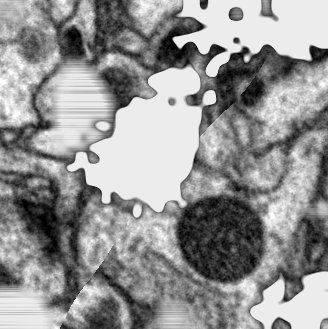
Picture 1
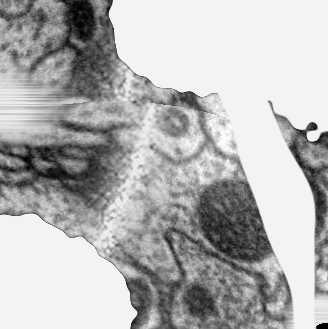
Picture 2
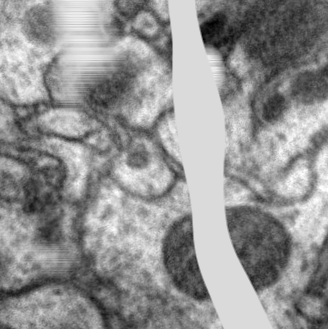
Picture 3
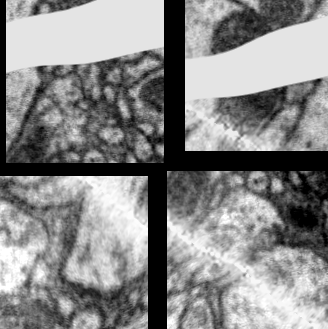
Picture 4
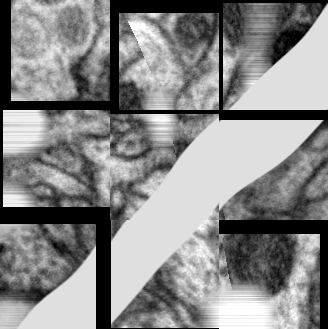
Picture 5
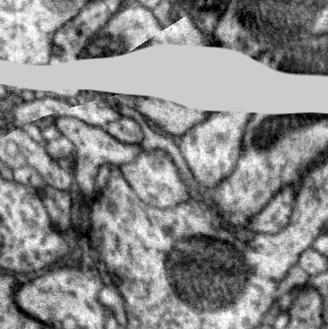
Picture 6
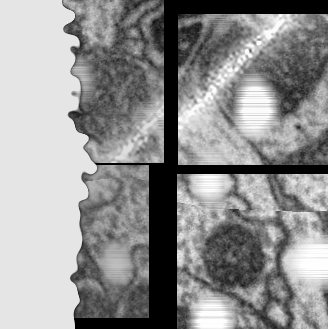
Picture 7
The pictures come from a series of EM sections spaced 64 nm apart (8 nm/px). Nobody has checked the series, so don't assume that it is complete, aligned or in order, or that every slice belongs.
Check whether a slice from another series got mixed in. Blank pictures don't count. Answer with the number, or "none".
4

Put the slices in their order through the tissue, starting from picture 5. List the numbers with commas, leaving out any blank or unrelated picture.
5, 6, 3, 1, 2, 7

